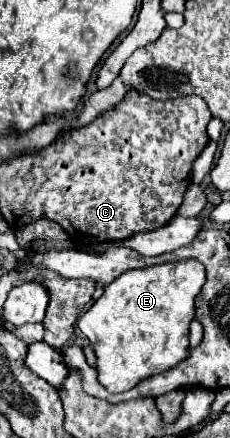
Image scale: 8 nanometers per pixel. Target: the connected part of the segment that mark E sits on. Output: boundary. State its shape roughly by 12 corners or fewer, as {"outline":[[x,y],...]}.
{"outline":[[196,258],[126,270],[78,328],[126,392],[188,352]]}

